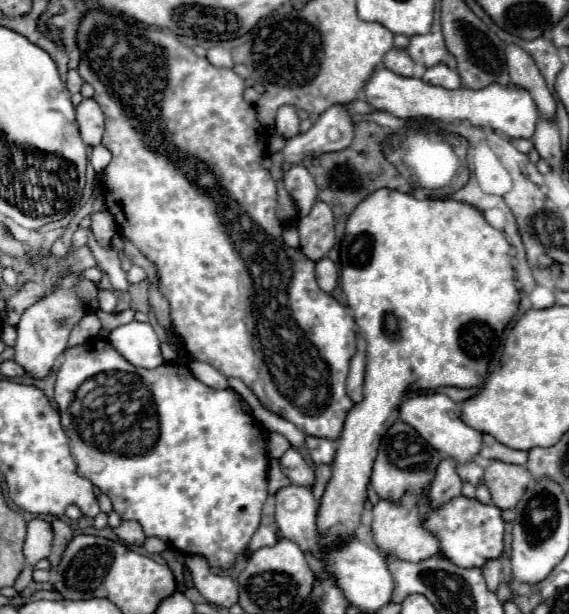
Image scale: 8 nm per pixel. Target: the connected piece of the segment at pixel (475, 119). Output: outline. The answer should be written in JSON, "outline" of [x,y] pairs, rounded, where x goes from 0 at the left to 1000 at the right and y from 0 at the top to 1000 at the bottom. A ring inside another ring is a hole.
{"outline":[[[661,111],[654,117],[647,134],[640,137],[640,160],[657,179],[682,182],[696,192],[756,192],[777,199],[822,195],[833,205],[861,205],[865,212],[879,212],[889,225],[900,228],[935,225],[942,199],[949,192],[931,153],[903,140],[886,143],[879,137],[865,137],[847,147],[822,147],[822,143],[784,147],[777,140],[752,137],[738,127],[710,127],[682,111]]]}

